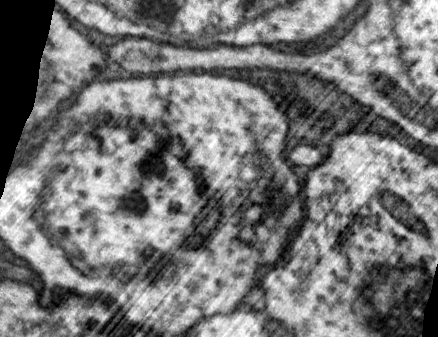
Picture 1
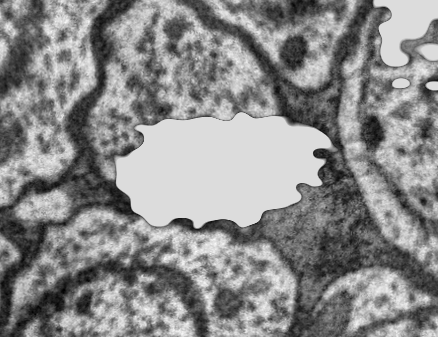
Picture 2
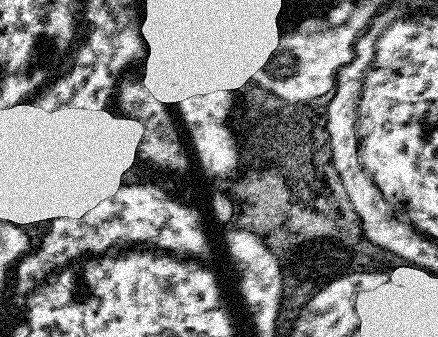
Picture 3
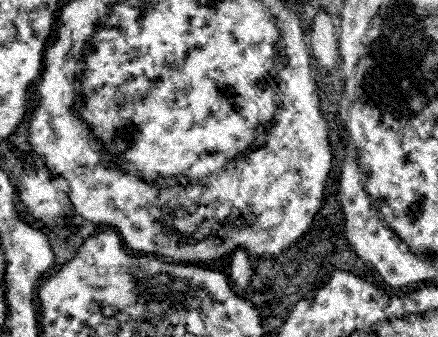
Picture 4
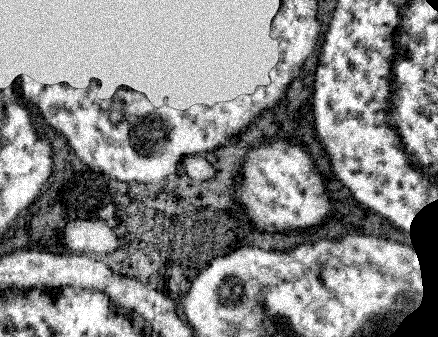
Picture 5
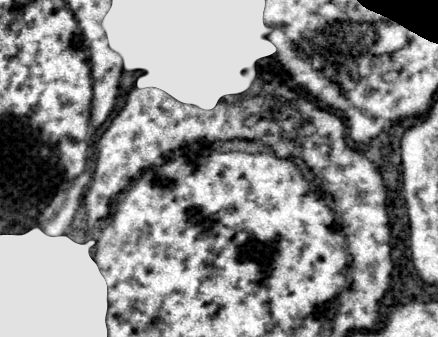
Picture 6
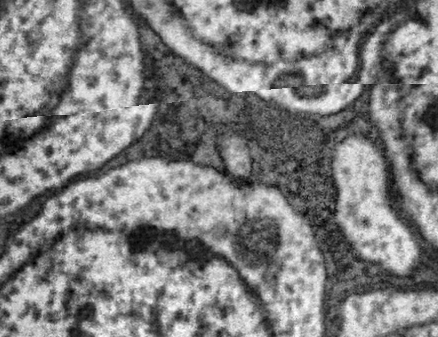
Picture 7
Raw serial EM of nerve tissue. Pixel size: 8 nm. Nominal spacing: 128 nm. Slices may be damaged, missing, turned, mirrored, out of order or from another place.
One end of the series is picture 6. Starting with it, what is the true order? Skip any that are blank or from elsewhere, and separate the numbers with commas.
6, 4, 1, 2, 3, 5, 7

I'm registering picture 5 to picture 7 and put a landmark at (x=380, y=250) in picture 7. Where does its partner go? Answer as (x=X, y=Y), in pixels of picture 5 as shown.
(x=56, y=218)

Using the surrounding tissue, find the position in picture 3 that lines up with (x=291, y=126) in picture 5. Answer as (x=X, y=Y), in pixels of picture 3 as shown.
(x=153, y=142)

